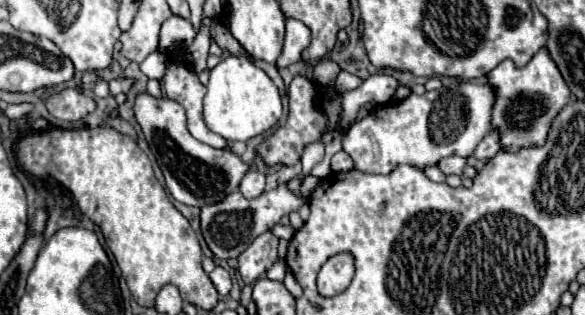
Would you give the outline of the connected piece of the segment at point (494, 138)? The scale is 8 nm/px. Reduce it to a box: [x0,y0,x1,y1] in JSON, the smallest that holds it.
[474,129,502,161]

